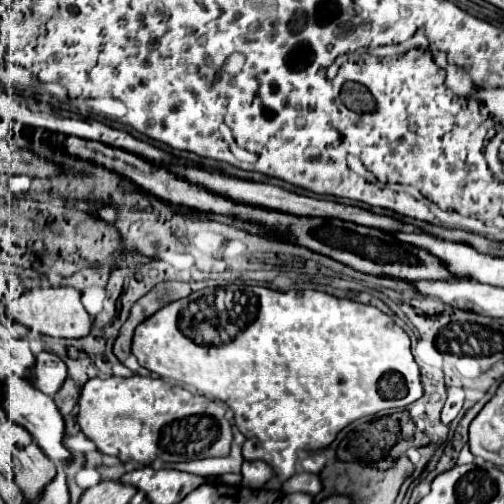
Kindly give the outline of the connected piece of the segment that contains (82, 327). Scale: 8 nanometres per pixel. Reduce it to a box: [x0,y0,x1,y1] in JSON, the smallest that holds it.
[8,288,92,338]

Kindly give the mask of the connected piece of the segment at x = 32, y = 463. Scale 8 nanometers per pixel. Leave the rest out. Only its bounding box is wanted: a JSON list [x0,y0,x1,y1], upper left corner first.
[12,438,56,502]

